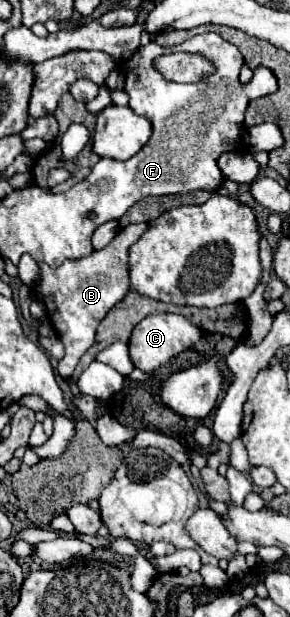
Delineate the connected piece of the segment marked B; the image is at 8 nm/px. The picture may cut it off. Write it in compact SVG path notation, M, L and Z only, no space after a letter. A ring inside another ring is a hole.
M149 223L119 229L115 239L105 249L93 251L89 257L83 259L67 261L61 267L49 267L39 263L41 275L37 285L33 287L33 295L47 307L49 321L65 345L65 357L57 365L57 375L61 375L63 379L71 377L81 355L93 345L95 331L99 323L105 319L105 315L131 293L127 253L129 247L135 245L147 229Z

